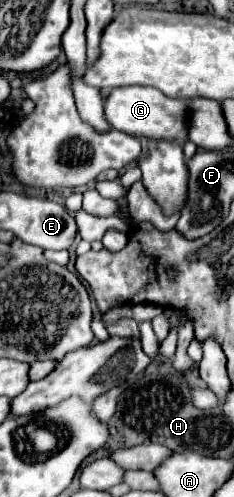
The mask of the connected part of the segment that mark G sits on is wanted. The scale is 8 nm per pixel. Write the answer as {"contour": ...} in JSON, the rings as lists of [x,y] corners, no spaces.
{"contour":[[[116,87],[108,91],[108,97],[104,99],[104,117],[106,121],[128,135],[134,137],[148,137],[148,139],[176,139],[186,141],[186,129],[188,129],[188,109],[182,99],[172,99],[162,95],[158,89],[150,87]]]}

